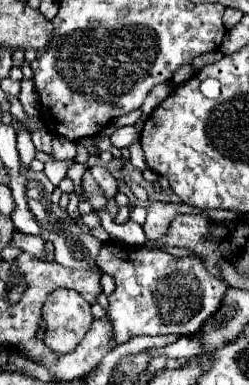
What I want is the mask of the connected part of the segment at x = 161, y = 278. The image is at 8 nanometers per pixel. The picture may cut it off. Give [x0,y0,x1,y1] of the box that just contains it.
[96,242,226,344]

